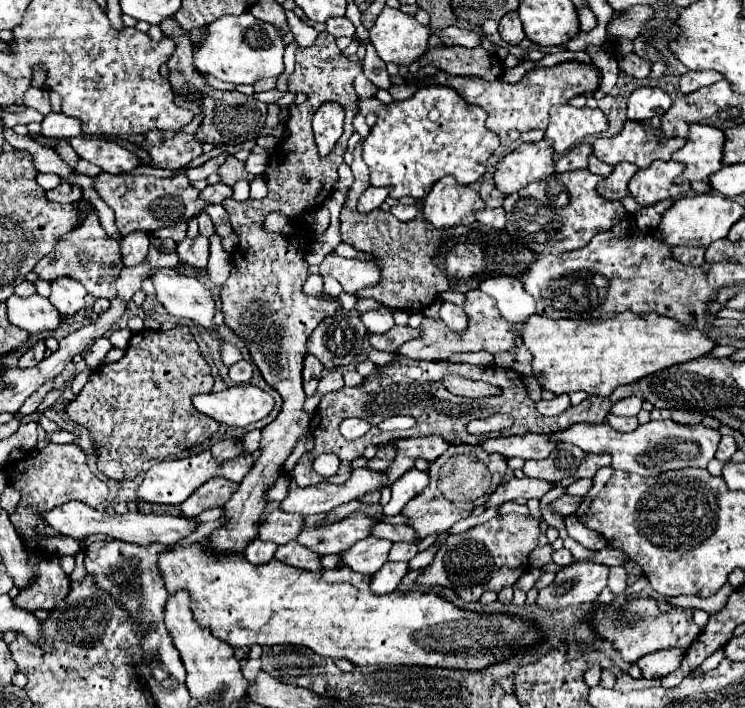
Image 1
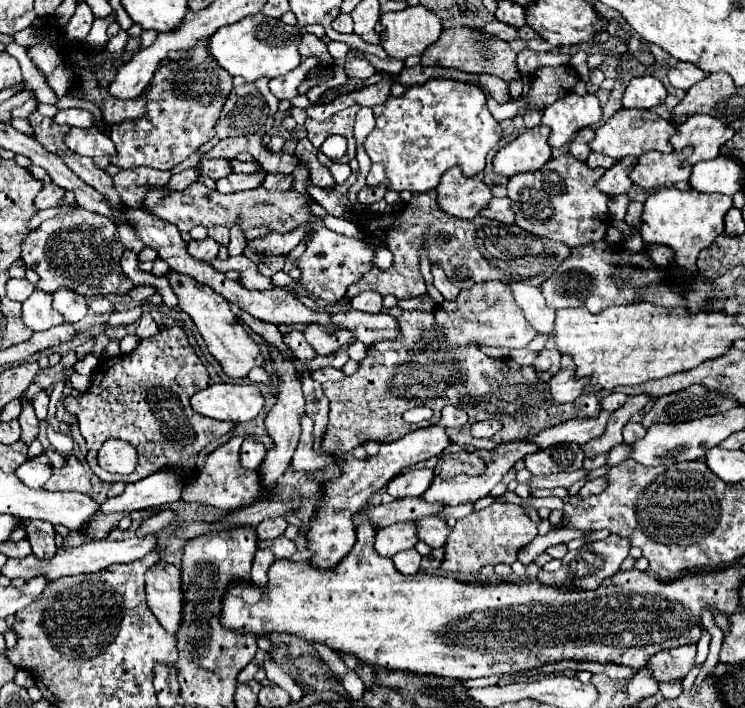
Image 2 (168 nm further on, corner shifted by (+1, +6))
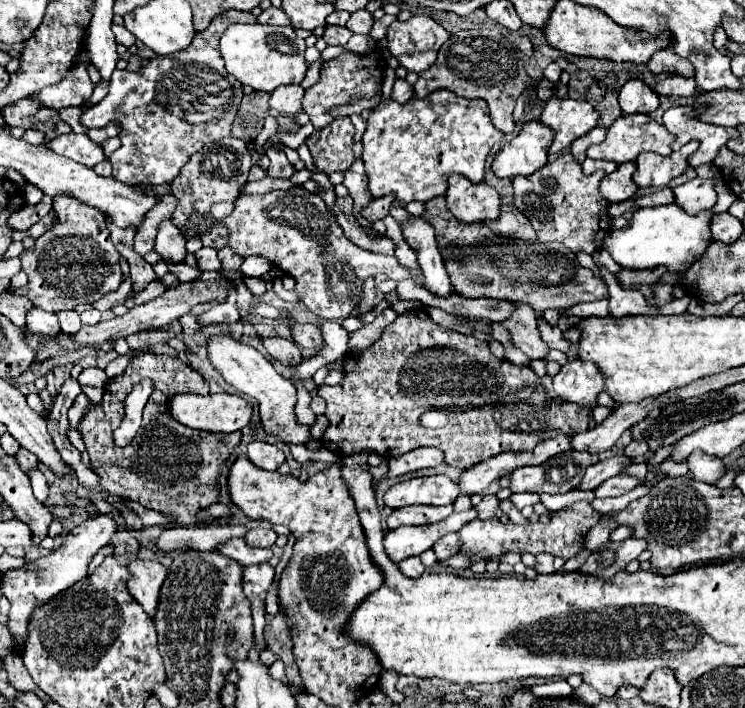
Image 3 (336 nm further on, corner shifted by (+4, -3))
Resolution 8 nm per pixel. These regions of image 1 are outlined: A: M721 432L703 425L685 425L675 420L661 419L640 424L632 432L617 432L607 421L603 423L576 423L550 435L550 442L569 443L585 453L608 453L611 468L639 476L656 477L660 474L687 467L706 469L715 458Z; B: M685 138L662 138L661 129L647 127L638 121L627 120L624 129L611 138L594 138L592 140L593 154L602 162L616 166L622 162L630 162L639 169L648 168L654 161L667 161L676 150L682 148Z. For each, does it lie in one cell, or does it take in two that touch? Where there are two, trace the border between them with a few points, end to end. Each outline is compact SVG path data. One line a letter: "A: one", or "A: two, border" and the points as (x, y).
A: one
B: one

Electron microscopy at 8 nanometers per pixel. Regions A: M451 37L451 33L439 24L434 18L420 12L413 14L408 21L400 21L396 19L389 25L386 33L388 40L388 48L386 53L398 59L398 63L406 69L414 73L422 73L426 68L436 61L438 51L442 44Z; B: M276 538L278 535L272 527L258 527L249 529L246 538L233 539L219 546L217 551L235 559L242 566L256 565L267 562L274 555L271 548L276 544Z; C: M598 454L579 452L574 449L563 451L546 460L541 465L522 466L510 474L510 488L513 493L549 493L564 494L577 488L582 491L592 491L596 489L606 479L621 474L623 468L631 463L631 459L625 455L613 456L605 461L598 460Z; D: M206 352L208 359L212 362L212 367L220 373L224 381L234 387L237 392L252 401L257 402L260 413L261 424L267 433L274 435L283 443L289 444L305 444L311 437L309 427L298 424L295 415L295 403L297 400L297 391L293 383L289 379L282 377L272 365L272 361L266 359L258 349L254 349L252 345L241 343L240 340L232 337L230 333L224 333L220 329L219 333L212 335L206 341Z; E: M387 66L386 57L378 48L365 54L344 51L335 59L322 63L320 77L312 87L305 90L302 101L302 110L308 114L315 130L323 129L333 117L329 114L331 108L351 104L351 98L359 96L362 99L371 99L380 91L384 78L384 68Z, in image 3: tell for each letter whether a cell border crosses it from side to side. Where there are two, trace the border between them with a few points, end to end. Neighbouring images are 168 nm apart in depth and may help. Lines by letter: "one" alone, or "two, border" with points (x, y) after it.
A: one
B: two, border (245, 538), (244, 540), (252, 546), (268, 546), (270, 548)
C: two, border (598, 461), (592, 463), (584, 471), (577, 487)
D: one
E: one

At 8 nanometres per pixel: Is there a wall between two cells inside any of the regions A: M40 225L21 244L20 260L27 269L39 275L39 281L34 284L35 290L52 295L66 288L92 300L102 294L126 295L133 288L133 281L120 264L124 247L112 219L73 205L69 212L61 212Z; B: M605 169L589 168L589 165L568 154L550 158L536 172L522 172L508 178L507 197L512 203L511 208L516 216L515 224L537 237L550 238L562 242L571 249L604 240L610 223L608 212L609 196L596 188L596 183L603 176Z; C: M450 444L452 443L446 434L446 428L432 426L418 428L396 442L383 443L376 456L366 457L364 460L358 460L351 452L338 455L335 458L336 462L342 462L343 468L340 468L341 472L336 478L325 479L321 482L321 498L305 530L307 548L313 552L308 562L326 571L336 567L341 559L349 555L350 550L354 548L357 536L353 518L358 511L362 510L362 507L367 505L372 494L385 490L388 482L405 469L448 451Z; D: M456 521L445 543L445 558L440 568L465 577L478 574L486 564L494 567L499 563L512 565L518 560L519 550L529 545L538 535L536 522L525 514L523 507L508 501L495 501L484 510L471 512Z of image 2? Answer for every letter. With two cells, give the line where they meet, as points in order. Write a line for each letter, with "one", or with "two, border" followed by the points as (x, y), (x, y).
A: one
B: one
C: one
D: one

